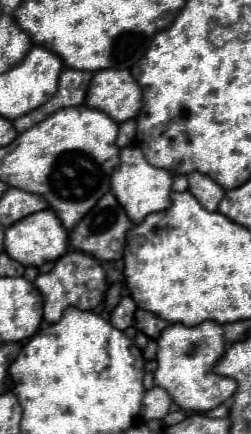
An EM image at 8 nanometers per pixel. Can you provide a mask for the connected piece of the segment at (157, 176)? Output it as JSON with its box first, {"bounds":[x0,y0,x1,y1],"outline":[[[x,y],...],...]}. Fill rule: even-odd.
{"bounds":[110,146,172,224],"outline":[[[128,146],[120,150],[120,166],[110,176],[110,188],[126,214],[130,214],[130,220],[138,224],[142,218],[146,218],[146,214],[166,210],[170,206],[172,176],[162,168],[150,166],[138,146]]]}

